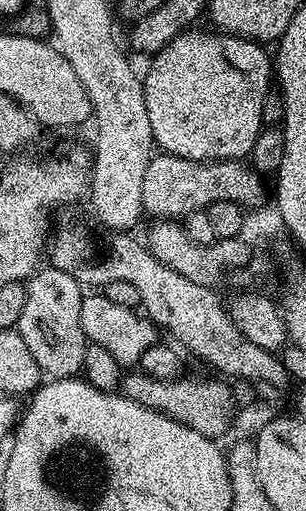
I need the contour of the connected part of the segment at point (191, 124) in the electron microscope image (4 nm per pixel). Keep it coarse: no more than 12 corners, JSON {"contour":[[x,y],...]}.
{"contour":[[187,29],[142,79],[165,154],[245,160],[272,59]]}

